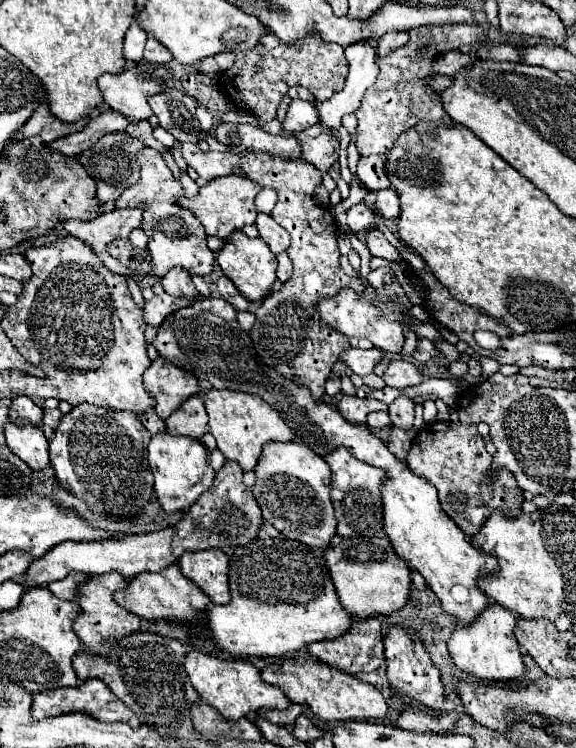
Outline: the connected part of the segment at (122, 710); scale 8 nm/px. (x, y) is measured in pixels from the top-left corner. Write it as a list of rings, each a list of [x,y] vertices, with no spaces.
[[[87,679],[77,687],[61,687],[61,689],[53,689],[53,691],[43,691],[43,693],[35,693],[33,695],[33,707],[31,707],[31,715],[35,719],[45,719],[45,717],[55,717],[55,715],[63,715],[63,713],[71,713],[71,711],[81,711],[81,713],[89,713],[99,721],[107,721],[107,723],[125,723],[133,729],[141,727],[141,721],[127,709],[127,705],[123,705],[113,693],[111,689],[107,689],[107,685],[103,685],[103,681],[99,679]]]

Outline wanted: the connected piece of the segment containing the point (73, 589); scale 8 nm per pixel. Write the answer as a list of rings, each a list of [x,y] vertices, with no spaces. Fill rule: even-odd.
[[[69,573],[65,579],[49,583],[47,589],[49,589],[51,593],[55,593],[59,599],[69,599],[69,601],[73,601],[75,595],[77,595],[77,583],[79,583],[79,581],[85,581],[85,579],[87,579],[87,577],[83,577],[81,573]]]

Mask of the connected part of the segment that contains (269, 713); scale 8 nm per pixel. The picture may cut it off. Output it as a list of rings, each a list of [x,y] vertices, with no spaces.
[[[291,703],[287,709],[283,709],[283,711],[279,711],[279,709],[267,709],[265,711],[265,719],[267,721],[271,721],[271,723],[277,723],[277,725],[293,725],[295,723],[295,719],[299,717],[303,713],[303,705],[299,705],[299,703]]]

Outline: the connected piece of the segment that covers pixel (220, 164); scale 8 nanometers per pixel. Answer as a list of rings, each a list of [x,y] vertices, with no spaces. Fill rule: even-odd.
[[[183,143],[181,151],[187,165],[191,165],[197,171],[197,175],[207,181],[231,175],[233,169],[241,167],[243,161],[243,155],[237,153],[219,153],[219,151],[203,153],[195,143]]]

